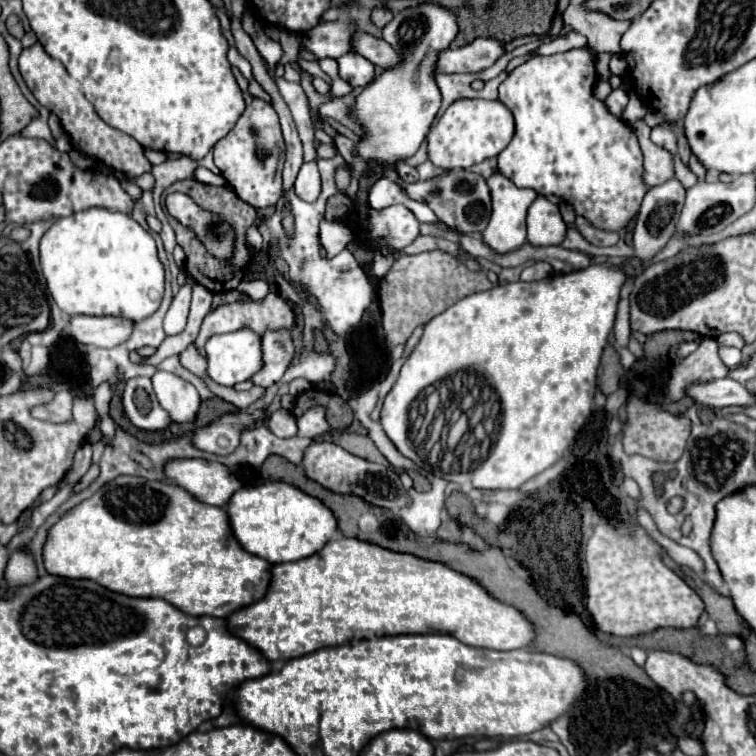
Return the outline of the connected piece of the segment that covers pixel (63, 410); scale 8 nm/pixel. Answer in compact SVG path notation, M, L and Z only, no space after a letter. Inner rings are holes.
M61 389L61 391L55 393L55 397L53 397L51 403L35 407L31 411L31 415L35 415L37 419L43 419L43 421L63 423L63 421L71 419L71 405L73 405L71 391L69 389Z

